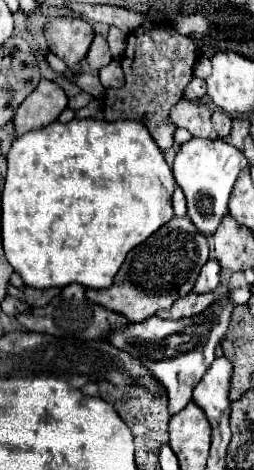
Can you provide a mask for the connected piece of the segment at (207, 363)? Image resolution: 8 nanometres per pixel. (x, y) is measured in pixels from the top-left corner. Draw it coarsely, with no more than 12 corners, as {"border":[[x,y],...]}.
{"border":[[221,297],[189,319],[153,315],[109,343],[165,383],[169,415],[193,399],[229,327]]}

